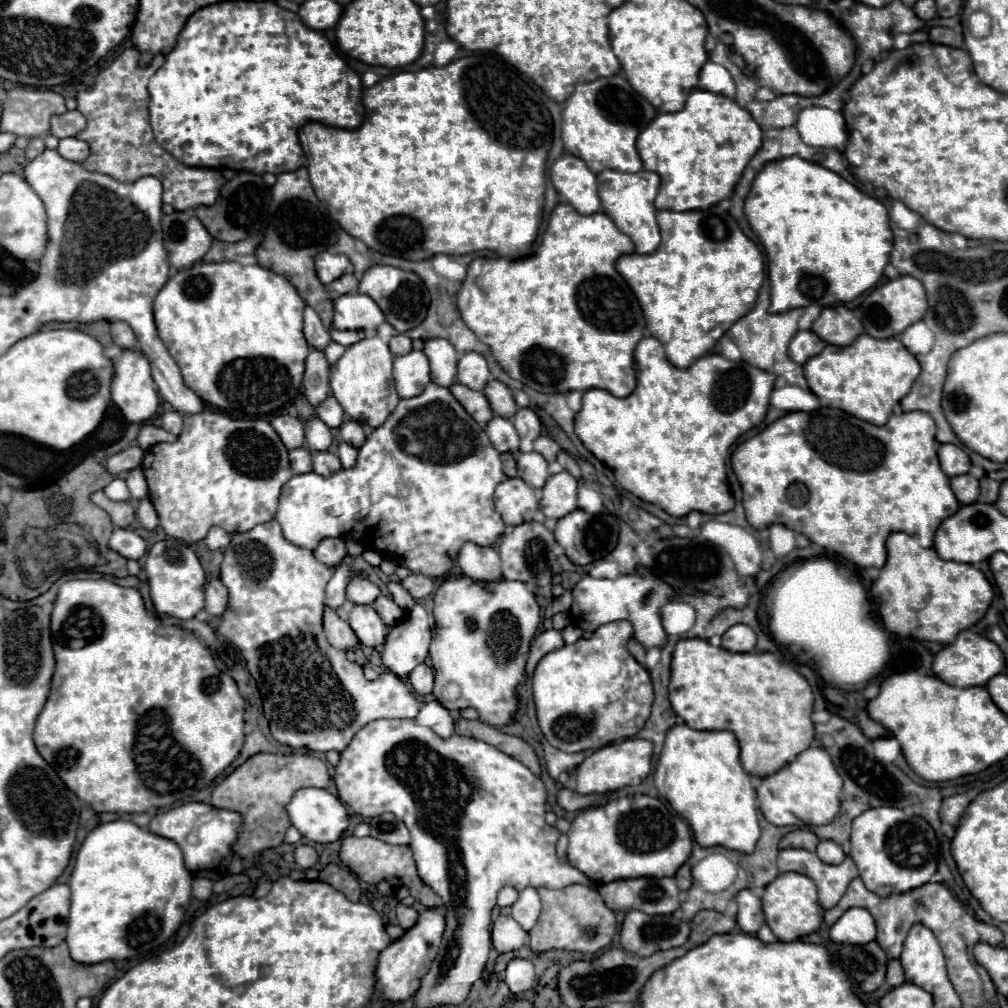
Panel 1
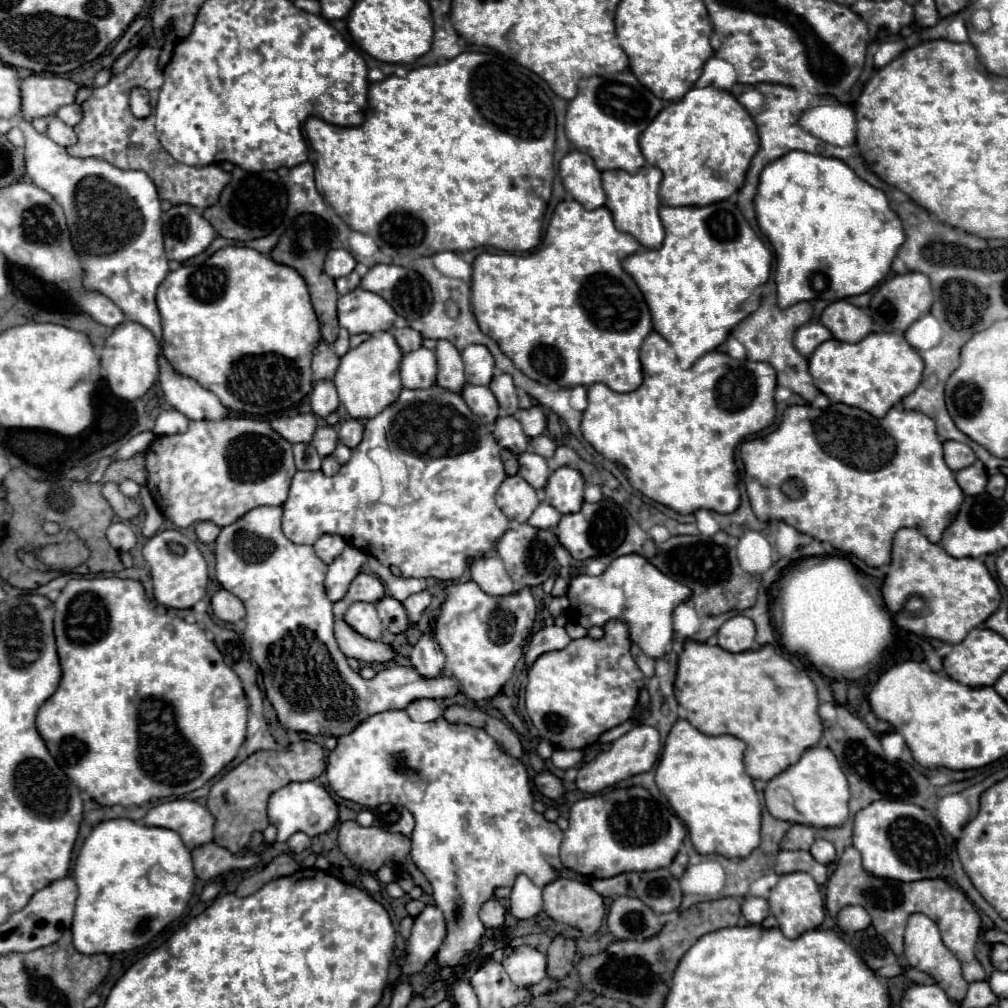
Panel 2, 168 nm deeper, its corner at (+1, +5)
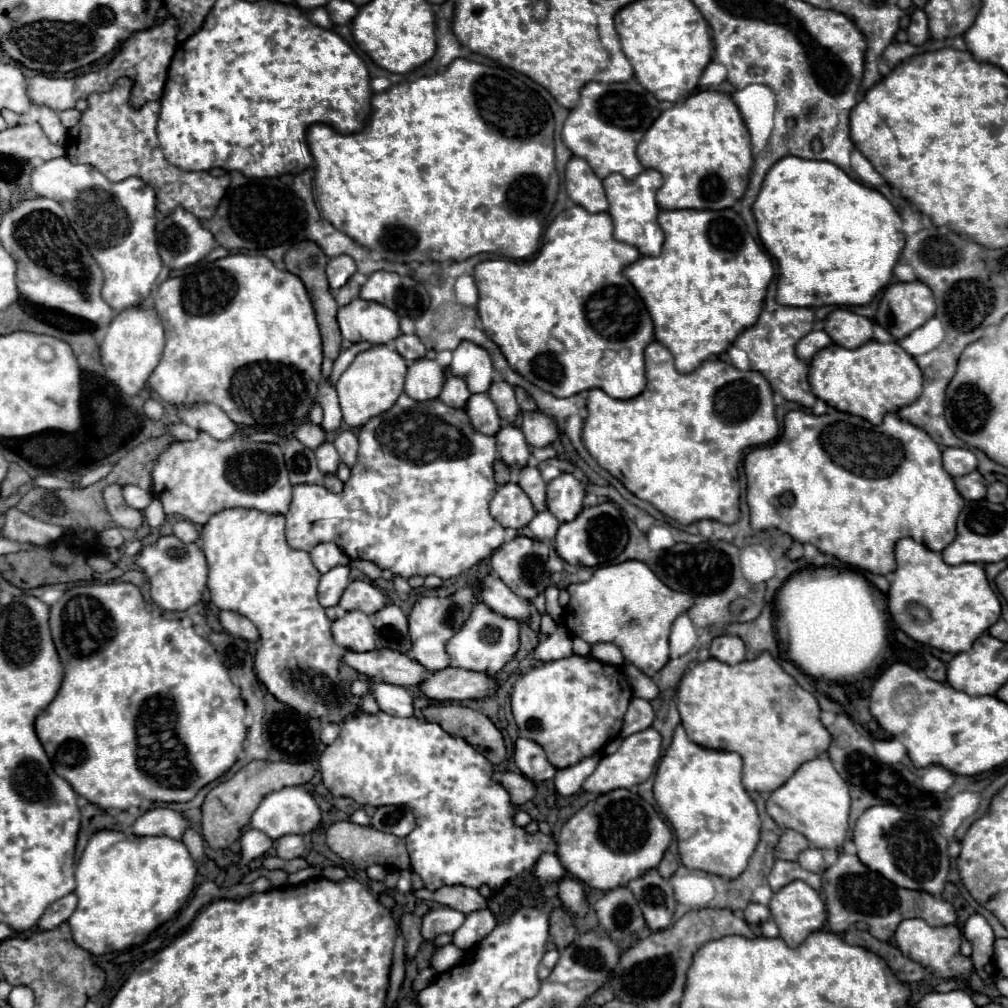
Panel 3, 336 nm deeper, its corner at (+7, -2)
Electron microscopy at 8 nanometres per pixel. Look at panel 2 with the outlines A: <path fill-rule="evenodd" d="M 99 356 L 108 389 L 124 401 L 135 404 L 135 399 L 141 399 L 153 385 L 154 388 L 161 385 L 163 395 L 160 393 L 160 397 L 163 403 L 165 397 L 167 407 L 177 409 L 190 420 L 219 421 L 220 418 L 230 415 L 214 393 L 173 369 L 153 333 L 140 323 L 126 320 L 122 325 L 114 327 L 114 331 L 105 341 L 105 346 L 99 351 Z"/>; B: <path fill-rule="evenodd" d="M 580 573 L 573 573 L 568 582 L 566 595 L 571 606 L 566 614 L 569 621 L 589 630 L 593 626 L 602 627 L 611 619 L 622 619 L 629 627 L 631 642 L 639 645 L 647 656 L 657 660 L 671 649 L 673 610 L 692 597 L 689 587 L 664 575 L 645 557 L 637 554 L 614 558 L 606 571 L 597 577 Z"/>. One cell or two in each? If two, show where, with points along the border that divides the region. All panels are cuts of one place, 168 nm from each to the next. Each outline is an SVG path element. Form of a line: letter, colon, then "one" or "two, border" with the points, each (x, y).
A: two, border (160, 350), (157, 354), (157, 384)
B: one

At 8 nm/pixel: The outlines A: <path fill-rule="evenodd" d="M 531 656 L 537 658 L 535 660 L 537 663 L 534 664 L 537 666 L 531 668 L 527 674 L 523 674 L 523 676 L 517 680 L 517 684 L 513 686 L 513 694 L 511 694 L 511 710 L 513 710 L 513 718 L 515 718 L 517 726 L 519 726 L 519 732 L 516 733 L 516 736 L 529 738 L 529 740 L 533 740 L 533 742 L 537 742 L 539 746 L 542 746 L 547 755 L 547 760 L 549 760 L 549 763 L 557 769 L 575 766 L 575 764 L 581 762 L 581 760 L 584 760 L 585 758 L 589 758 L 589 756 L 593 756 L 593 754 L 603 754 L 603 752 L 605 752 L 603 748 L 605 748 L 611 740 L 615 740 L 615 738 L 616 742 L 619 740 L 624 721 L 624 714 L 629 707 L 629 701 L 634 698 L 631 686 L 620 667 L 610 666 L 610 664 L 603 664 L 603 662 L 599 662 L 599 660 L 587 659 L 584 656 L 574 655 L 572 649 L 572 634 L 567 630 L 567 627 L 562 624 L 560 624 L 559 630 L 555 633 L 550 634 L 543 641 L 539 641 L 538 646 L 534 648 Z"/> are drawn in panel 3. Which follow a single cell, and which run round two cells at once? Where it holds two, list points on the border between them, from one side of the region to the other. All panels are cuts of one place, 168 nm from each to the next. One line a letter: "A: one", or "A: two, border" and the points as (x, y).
A: two, border (574, 655), (555, 659), (537, 662)

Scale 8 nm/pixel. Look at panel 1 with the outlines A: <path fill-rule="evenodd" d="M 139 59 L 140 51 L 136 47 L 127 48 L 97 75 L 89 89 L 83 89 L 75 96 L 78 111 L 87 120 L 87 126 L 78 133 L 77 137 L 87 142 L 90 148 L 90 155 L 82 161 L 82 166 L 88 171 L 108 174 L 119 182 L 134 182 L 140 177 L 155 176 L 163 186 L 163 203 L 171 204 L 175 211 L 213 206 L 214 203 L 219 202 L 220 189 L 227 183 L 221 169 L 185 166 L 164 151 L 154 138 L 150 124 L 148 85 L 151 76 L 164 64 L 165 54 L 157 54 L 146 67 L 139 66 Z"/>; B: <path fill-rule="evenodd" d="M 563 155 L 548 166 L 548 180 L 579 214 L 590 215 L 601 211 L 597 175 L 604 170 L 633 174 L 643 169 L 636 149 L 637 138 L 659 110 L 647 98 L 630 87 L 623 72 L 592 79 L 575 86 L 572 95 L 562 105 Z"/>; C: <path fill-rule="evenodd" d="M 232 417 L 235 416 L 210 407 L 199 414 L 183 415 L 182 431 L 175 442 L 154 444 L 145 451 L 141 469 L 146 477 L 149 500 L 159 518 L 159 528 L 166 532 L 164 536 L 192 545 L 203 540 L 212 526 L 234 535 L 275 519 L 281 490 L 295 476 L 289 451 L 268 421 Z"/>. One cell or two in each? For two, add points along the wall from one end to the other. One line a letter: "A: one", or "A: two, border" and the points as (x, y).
A: one
B: two, border (564, 152), (580, 157), (597, 174)
C: one

